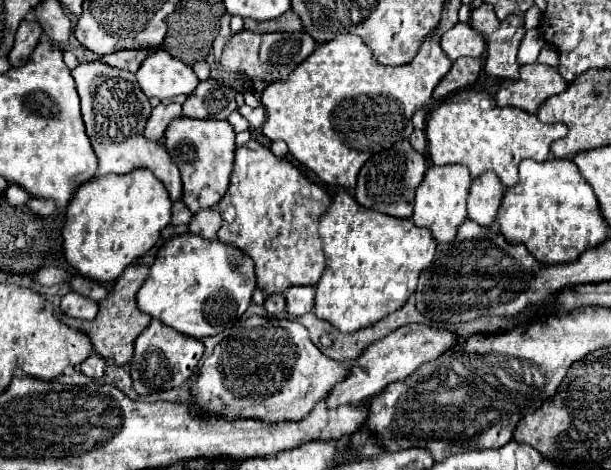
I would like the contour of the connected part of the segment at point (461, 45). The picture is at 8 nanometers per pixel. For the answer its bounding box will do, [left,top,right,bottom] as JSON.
[440,23,484,61]

